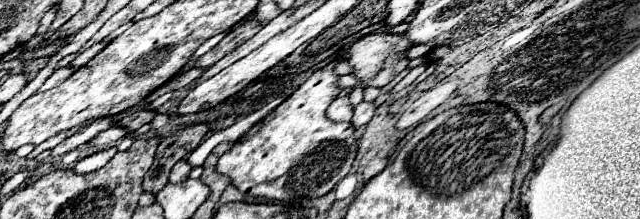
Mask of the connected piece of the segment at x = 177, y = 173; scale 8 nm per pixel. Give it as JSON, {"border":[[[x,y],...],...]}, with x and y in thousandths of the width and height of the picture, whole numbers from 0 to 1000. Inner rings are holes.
{"border":[[[281,726],[272,763],[269,763],[269,781],[266,781],[266,836],[284,836],[291,808],[294,808],[294,790],[297,790],[297,753],[294,753],[294,735],[291,726]]]}

